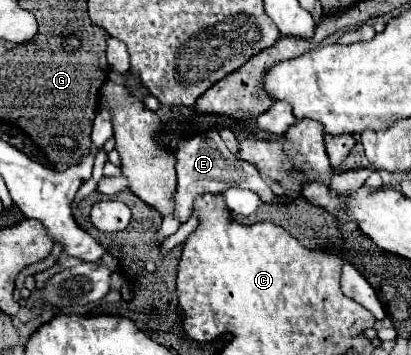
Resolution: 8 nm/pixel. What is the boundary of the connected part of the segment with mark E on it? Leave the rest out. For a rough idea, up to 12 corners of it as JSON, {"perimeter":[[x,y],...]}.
{"perimeter":[[219,132],[183,140],[175,152],[175,209],[188,217],[201,194],[249,188],[277,196],[257,168],[227,150]]}

